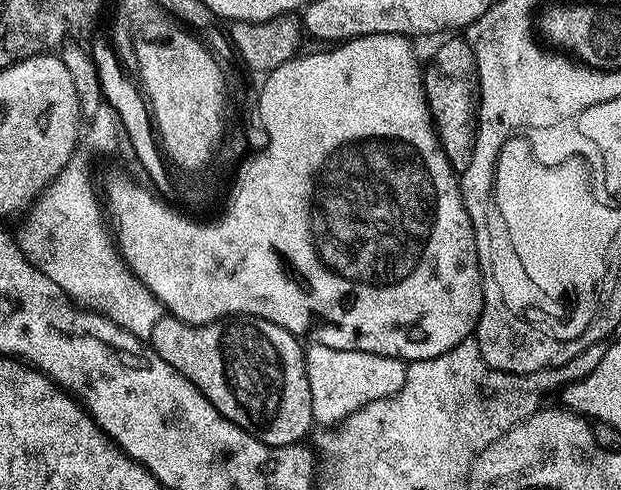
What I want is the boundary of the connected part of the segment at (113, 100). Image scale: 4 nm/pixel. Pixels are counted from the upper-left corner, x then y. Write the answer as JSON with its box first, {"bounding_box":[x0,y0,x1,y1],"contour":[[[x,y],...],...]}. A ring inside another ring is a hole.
{"bounding_box":[90,38,174,199],"contour":[[[96,38],[93,45],[90,45],[90,52],[100,77],[103,100],[107,106],[113,108],[114,114],[118,117],[119,126],[127,130],[129,140],[136,151],[136,157],[140,158],[141,165],[148,172],[151,188],[156,190],[159,196],[166,199],[168,199],[168,196],[171,198],[174,193],[174,185],[168,179],[167,164],[163,152],[160,150],[153,126],[153,118],[143,92],[135,82],[133,84],[130,81],[131,76],[122,66],[109,38]]]}

